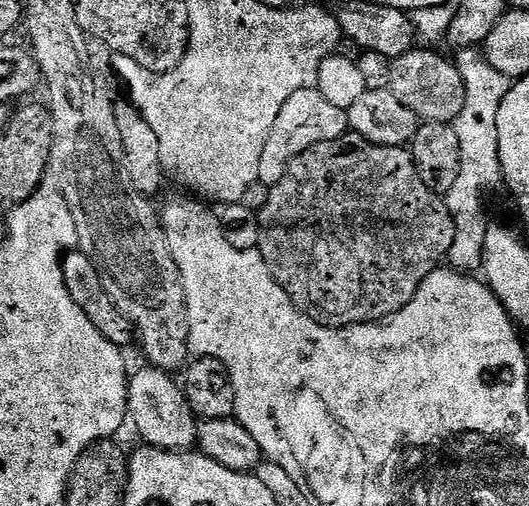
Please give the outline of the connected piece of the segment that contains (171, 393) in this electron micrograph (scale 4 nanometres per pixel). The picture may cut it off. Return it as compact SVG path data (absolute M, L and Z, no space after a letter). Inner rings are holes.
M144 365L144 368L135 372L133 370L127 378L127 418L147 446L159 449L188 449L197 440L198 425L185 390L179 384L177 386L171 377L173 376L169 372L151 365Z

